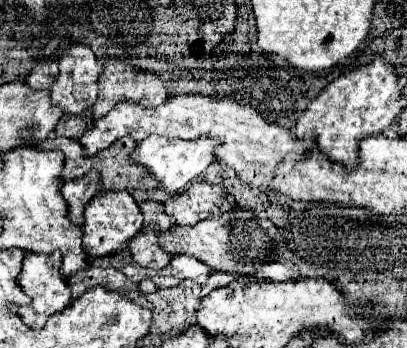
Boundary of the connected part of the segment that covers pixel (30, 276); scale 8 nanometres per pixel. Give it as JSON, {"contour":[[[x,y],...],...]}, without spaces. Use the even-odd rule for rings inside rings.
{"contour":[[[50,252],[50,254],[24,254],[22,270],[18,274],[18,286],[22,288],[24,294],[32,298],[30,306],[18,306],[16,314],[32,326],[44,326],[48,316],[62,312],[70,304],[70,288],[66,280],[60,276],[60,252]]]}

